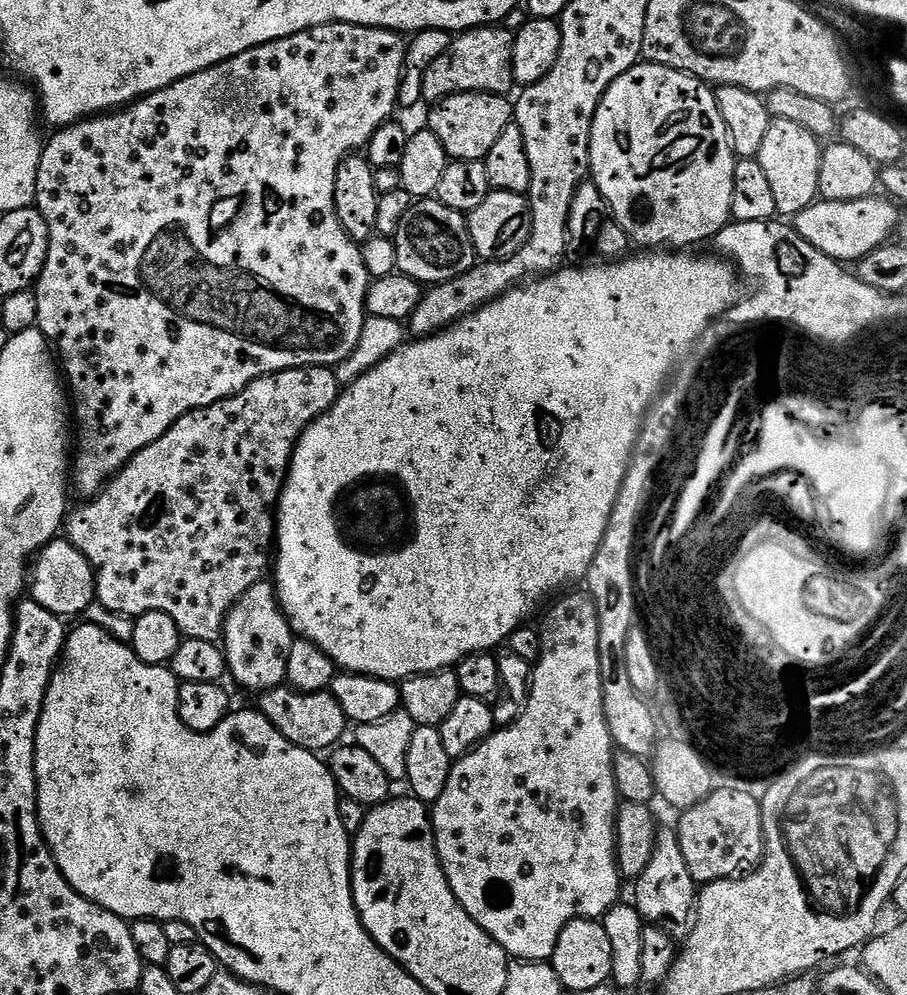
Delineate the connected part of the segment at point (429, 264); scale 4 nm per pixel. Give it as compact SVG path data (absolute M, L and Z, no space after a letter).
M420 198L415 201L412 208L406 210L402 222L398 222L398 230L394 239L396 241L397 269L403 275L419 280L424 286L441 284L443 280L458 278L458 274L466 274L466 270L470 270L478 263L465 213L450 210L450 206L441 204L435 198Z

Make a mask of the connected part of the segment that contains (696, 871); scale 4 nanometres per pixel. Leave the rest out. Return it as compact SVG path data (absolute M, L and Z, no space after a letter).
M717 787L702 802L679 813L680 825L674 828L686 858L686 870L697 885L735 877L743 864L759 865L764 858L764 827L760 800L740 788Z

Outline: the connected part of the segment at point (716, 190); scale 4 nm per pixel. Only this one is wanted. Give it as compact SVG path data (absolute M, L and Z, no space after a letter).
M641 62L636 64L626 74L614 81L604 91L602 102L592 119L592 133L590 134L590 180L602 190L602 198L610 206L612 216L618 226L627 234L633 245L644 250L688 250L691 244L700 244L703 240L711 241L732 220L732 195L734 194L734 166L737 157L732 150L732 143L726 130L726 122L722 122L722 114L718 114L716 93L709 85L688 72L679 72L661 64Z

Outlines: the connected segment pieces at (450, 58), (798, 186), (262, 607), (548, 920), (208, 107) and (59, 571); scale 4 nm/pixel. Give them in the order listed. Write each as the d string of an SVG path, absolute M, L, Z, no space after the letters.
M503 26L487 28L469 28L453 39L452 45L426 70L426 78L422 78L422 97L425 101L445 100L456 92L493 92L496 96L508 96L514 88L512 78L512 55L514 54L514 35Z
M773 119L770 130L766 130L758 159L770 181L774 206L781 217L794 218L811 204L817 203L820 195L818 170L821 151L822 144L818 137L810 134L810 130L802 130L802 126L795 122Z
M268 582L250 586L224 620L222 647L228 663L228 676L253 694L281 687L288 678L286 666L290 662L293 639L294 633L284 617L284 611L280 609L275 587Z
M587 591L572 592L569 596L564 596L548 613L544 616L544 621L538 624L540 641L542 642L542 650L540 658L536 661L532 669L532 678L528 690L528 701L524 707L523 714L517 720L507 726L497 727L495 732L491 732L486 739L476 747L473 752L467 752L464 757L453 763L450 770L450 778L446 782L446 790L442 790L442 798L438 798L435 804L431 805L430 815L432 817L432 832L436 835L436 849L440 855L440 864L444 867L446 878L450 882L450 890L454 890L454 894L458 898L458 902L466 910L466 914L470 914L470 918L474 918L474 922L478 922L478 926L482 926L482 930L486 930L486 934L490 934L494 938L494 942L498 942L508 953L509 957L515 958L517 961L551 961L554 954L554 946L558 946L558 934L562 934L562 930L570 922L575 920L600 920L612 909L621 899L620 884L622 885L622 877L620 868L616 865L616 809L618 807L618 793L616 783L614 782L614 766L612 758L614 755L614 745L612 743L612 735L610 734L610 726L606 726L606 718L604 717L604 703L602 702L602 670L600 669L600 659L598 658L598 610L596 603Z
M323 24L317 28L311 28L305 32L294 34L290 38L278 38L274 42L266 42L262 46L254 46L234 58L215 64L212 68L202 70L198 74L190 74L170 86L166 86L157 92L151 92L136 103L127 105L119 110L105 112L98 116L89 116L87 120L80 120L76 124L69 124L67 128L53 131L52 137L47 137L44 144L44 153L38 166L38 186L36 187L35 207L46 218L48 227L48 253L44 269L40 271L40 278L34 285L34 293L37 298L37 320L41 334L48 339L49 345L58 353L59 363L62 365L63 375L66 377L67 387L70 389L70 400L74 405L74 463L70 468L70 476L74 481L74 488L81 492L81 497L91 498L127 464L134 454L138 454L146 446L158 442L170 426L174 426L187 412L193 412L199 408L210 406L219 400L225 400L236 395L260 376L268 376L271 372L281 372L291 368L315 368L317 366L335 366L358 346L358 338L362 338L362 326L366 319L368 307L366 306L366 294L370 277L366 270L366 262L361 245L352 240L342 230L338 222L338 214L334 206L334 178L340 163L344 157L351 156L359 146L366 146L374 134L382 125L393 119L392 111L397 111L400 102L400 83L404 73L404 54L406 40L399 32L391 32L385 28L367 28L357 24Z
M67 538L52 540L36 553L30 568L30 599L61 618L83 617L96 600L96 575L90 562Z

